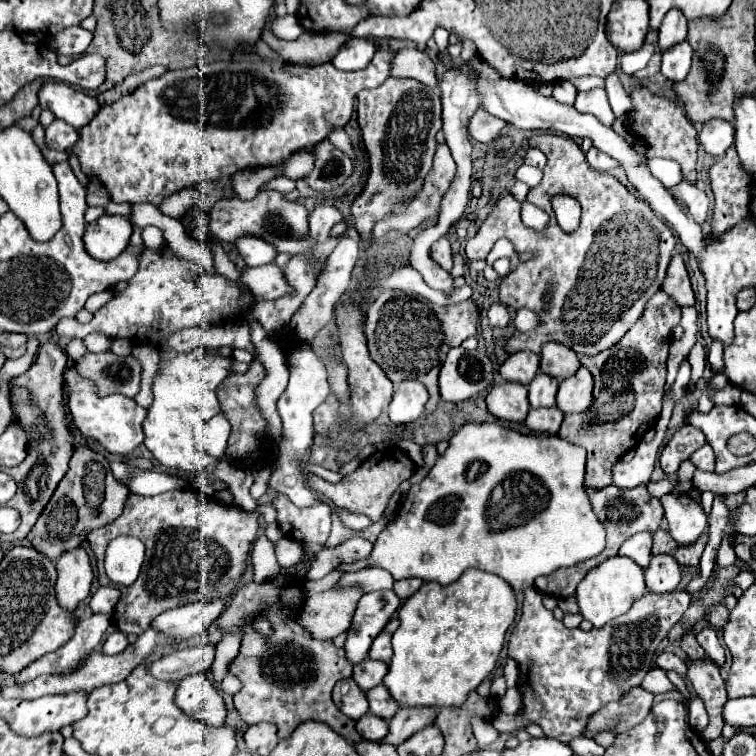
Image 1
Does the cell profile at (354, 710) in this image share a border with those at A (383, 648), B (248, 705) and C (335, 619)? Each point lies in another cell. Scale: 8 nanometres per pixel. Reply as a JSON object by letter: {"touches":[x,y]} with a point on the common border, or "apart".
{"A":"apart","B":{"touches":[334,701]},"C":"apart"}

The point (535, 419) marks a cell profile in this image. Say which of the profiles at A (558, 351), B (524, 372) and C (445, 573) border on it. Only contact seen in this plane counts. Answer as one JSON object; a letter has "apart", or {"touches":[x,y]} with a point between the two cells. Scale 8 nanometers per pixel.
{"A":"apart","B":"apart","C":{"touches":[545,433]}}

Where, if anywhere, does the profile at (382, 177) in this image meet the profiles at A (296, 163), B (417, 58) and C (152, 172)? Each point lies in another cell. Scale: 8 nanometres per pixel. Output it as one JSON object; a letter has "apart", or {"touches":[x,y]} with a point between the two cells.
{"A":"apart","B":{"touches":[415,79]},"C":{"touches":[368,88]}}

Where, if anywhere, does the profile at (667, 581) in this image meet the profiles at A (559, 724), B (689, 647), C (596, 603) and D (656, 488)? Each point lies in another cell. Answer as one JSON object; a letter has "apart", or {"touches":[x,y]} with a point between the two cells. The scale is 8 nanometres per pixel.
{"A":{"touches":[661,593]},"B":"apart","C":{"touches":[644,581]},"D":"apart"}

